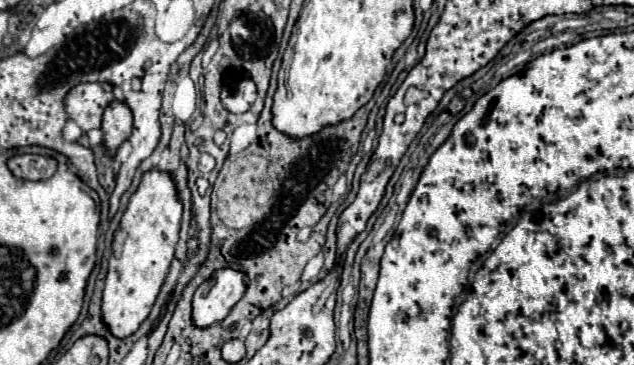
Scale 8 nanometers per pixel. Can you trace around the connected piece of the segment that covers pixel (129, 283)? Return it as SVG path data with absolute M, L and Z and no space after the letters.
M147 172L121 218L113 242L113 254L109 258L101 314L113 336L129 338L149 316L173 260L175 244L179 240L179 222L181 202L171 176L167 172Z

